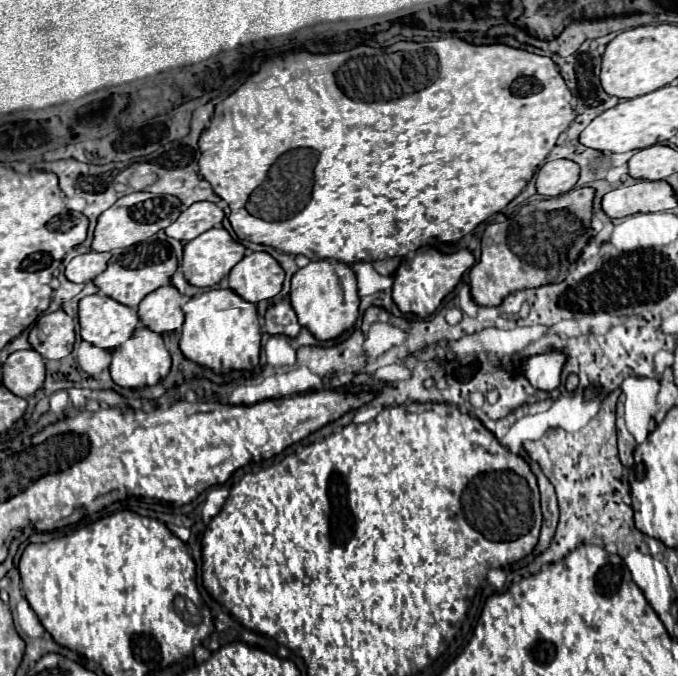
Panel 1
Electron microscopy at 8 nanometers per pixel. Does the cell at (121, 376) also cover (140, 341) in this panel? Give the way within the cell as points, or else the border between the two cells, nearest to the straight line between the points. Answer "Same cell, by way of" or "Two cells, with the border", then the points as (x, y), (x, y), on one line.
Same cell, by way of (134, 373)

